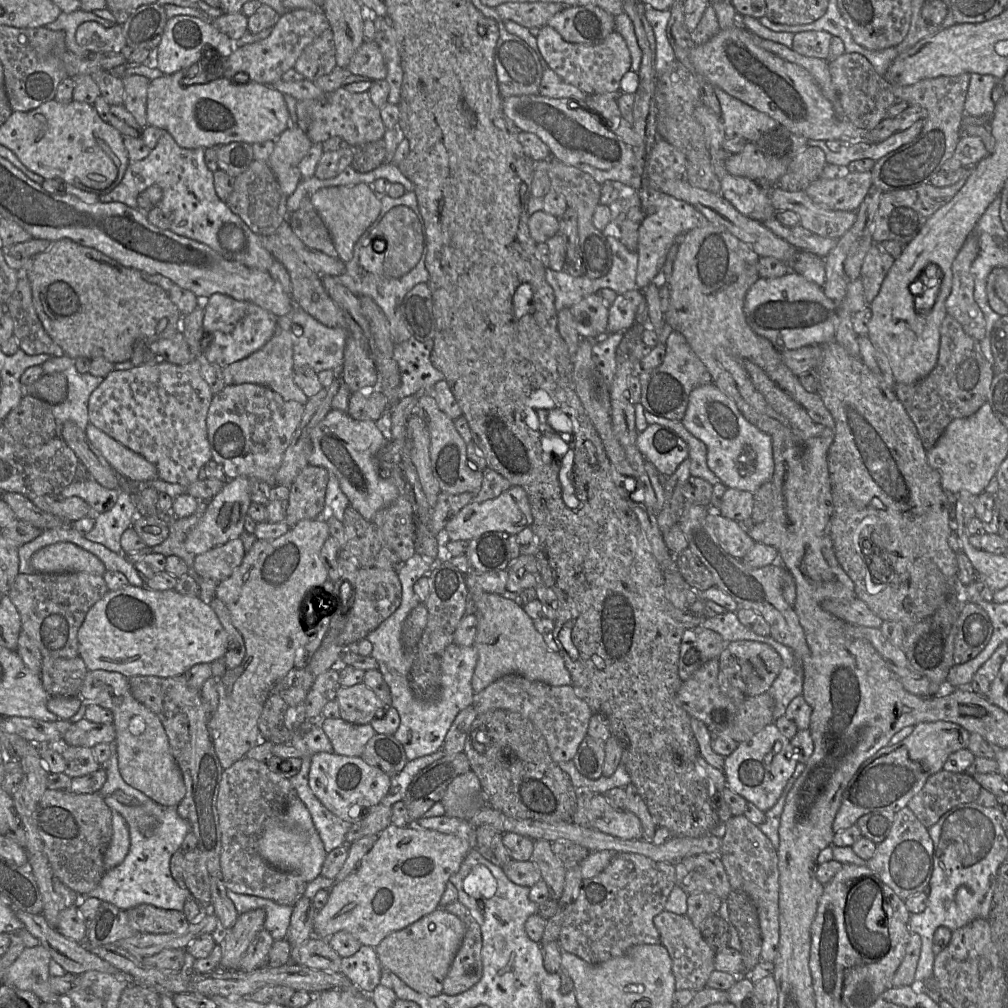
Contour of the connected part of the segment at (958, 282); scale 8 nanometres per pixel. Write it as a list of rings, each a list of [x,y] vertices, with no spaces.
[[[971,233],[952,264],[952,287],[946,299],[947,315],[957,320],[964,332],[977,341],[985,336],[986,321],[974,300],[971,266],[979,253],[979,235]]]

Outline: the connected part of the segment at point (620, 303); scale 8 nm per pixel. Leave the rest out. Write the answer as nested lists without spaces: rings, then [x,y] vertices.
[[[639,289],[617,295],[609,307],[607,333],[626,332],[635,324],[636,313],[643,301],[643,293]]]

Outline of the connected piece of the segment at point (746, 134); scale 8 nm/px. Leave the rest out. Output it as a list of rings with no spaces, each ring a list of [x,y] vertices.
[[[714,87],[720,106],[720,119],[726,138],[742,137],[749,143],[756,143],[763,135],[778,128],[779,123],[744,102],[730,96],[719,87]]]

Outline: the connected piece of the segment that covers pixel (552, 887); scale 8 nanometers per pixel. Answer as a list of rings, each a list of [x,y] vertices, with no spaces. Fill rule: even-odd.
[[[541,839],[534,840],[531,860],[548,886],[549,899],[558,901],[564,890],[567,867],[555,856],[551,843]]]

